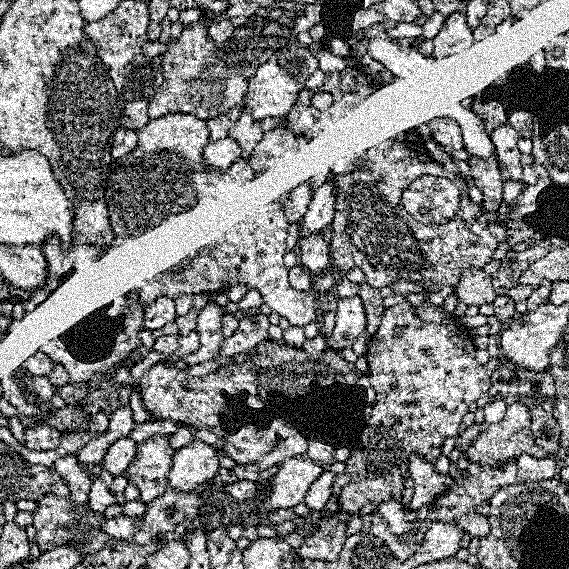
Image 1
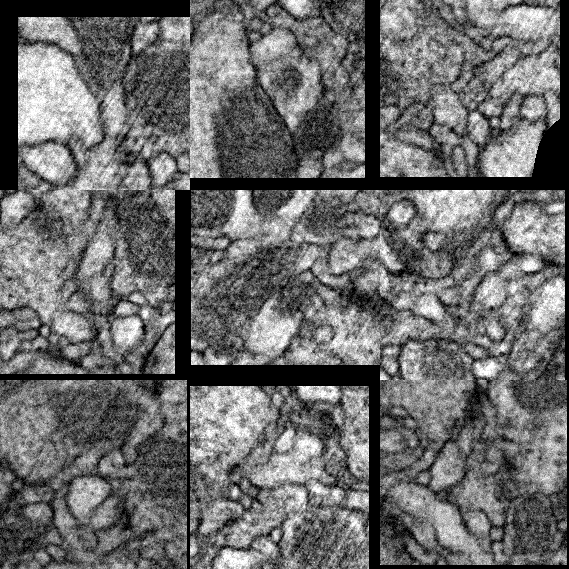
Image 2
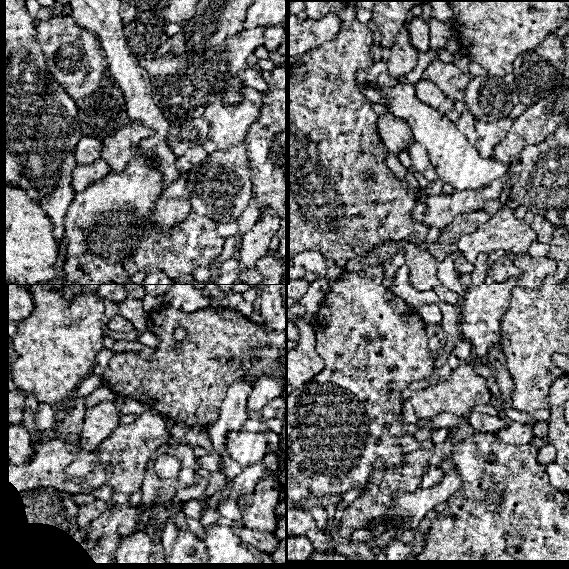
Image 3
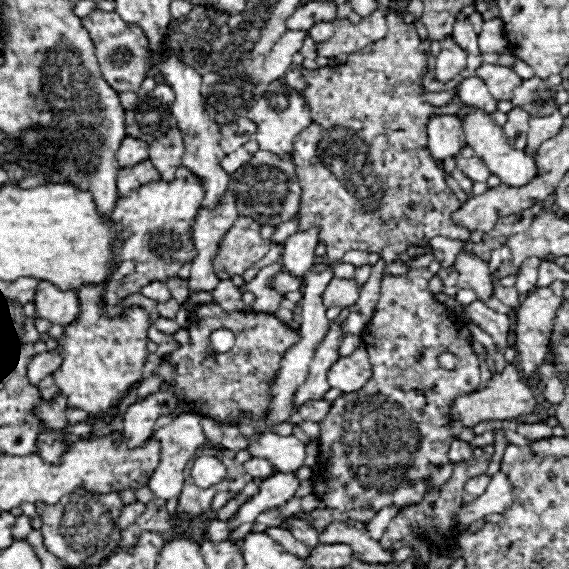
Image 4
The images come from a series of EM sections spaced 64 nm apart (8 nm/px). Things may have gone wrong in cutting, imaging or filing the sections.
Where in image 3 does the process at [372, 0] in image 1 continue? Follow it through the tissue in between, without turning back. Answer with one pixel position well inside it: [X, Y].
[316, 8]

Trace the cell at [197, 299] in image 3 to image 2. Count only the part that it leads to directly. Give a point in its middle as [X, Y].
[10, 342]

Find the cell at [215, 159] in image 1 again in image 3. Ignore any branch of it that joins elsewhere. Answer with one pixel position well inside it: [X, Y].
[174, 206]

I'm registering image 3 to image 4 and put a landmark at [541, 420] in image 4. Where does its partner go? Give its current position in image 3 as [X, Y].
[493, 408]

